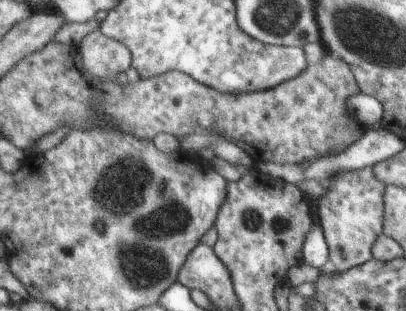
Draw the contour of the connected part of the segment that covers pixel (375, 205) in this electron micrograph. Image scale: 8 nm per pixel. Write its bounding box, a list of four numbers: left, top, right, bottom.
[315,166,386,273]

